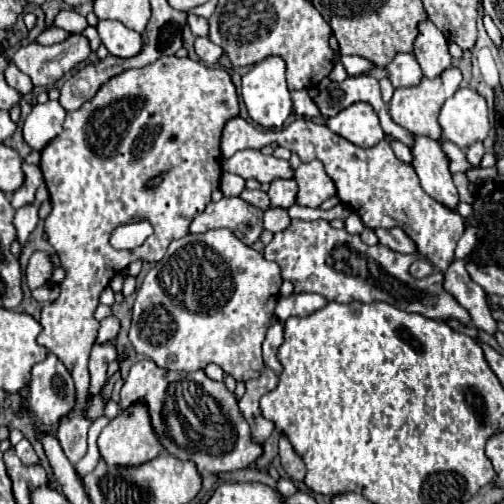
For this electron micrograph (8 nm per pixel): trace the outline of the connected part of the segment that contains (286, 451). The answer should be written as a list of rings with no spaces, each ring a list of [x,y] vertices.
[[[281,436],[279,440],[279,458],[281,458],[281,466],[283,470],[295,480],[295,482],[301,482],[305,478],[305,462],[295,454],[291,442]]]

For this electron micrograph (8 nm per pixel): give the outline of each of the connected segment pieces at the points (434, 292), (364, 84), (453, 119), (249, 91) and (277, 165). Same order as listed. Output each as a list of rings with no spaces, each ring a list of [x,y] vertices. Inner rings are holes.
[[[291,220],[291,224],[277,232],[265,246],[265,258],[275,260],[281,266],[285,280],[291,280],[295,292],[315,292],[329,302],[389,302],[391,306],[415,312],[433,320],[457,318],[463,324],[471,324],[465,308],[443,290],[443,276],[439,272],[429,278],[413,278],[409,274],[411,262],[423,258],[423,254],[393,254],[385,246],[367,246],[359,234],[349,234],[345,228],[335,230],[327,220]]]
[[[369,74],[349,76],[343,82],[331,82],[329,90],[327,92],[319,92],[319,96],[315,98],[315,104],[319,106],[323,118],[335,116],[339,110],[351,106],[353,102],[371,104],[375,108],[379,120],[381,120],[381,126],[383,126],[385,134],[405,142],[407,146],[411,146],[411,142],[413,142],[411,134],[391,120],[387,104],[381,98],[381,90],[379,90],[379,80],[377,78],[373,78]]]
[[[459,88],[441,108],[439,124],[443,138],[467,150],[473,142],[485,140],[489,132],[487,102],[473,88]]]
[[[269,56],[269,58],[263,58],[259,64],[255,64],[247,74],[243,74],[241,98],[253,122],[257,122],[263,128],[273,128],[273,130],[283,128],[285,120],[293,112],[293,100],[291,100],[291,92],[285,80],[285,60],[277,56]]]
[[[239,150],[225,160],[225,172],[237,174],[245,180],[255,178],[259,182],[273,182],[275,178],[293,178],[293,170],[287,160],[265,156],[259,150]]]

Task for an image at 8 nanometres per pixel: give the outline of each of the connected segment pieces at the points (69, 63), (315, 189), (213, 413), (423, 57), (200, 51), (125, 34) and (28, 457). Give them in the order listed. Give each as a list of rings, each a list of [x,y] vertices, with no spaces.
[[[71,34],[65,42],[53,46],[41,46],[35,42],[21,46],[13,56],[13,64],[31,78],[33,86],[47,88],[89,54],[89,40],[81,34]]]
[[[319,160],[301,164],[295,170],[295,180],[299,184],[299,192],[297,192],[299,206],[317,208],[321,202],[335,196],[335,184],[327,176],[327,172]]]
[[[151,360],[135,362],[121,388],[121,410],[145,402],[151,418],[153,432],[161,446],[175,458],[193,460],[199,470],[235,472],[255,462],[263,448],[251,442],[249,424],[237,408],[235,396],[225,388],[223,382],[213,382],[201,370],[191,372],[191,390],[187,372],[169,372],[157,368]]]
[[[423,20],[417,24],[417,38],[415,38],[415,58],[427,78],[439,76],[445,68],[451,66],[451,56],[447,50],[447,38],[433,26],[433,22]]]
[[[197,38],[195,52],[205,64],[215,64],[219,60],[219,56],[223,54],[223,50],[217,44],[213,44],[209,38]]]
[[[99,20],[97,32],[113,56],[131,58],[141,50],[141,36],[117,20]]]
[[[23,438],[23,440],[15,446],[15,452],[17,452],[17,456],[21,458],[21,462],[25,462],[25,464],[39,464],[39,458],[37,458],[33,446],[29,444],[29,440]]]

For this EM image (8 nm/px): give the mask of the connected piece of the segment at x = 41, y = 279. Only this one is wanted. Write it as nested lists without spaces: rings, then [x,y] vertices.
[[[35,252],[27,264],[27,270],[25,270],[25,278],[27,278],[27,284],[31,290],[39,288],[39,286],[45,286],[51,282],[51,276],[55,272],[55,264],[51,260],[51,254],[47,252]]]

